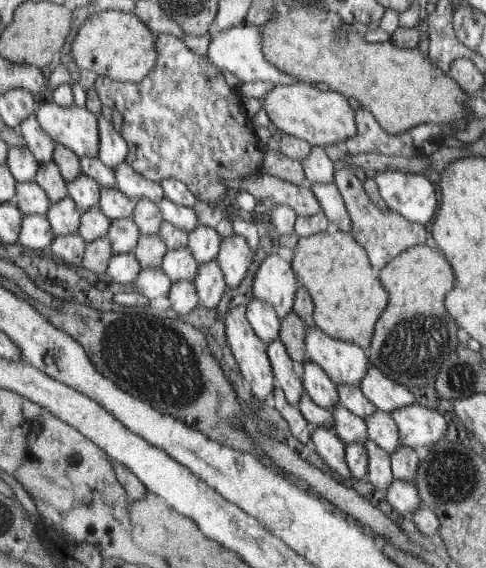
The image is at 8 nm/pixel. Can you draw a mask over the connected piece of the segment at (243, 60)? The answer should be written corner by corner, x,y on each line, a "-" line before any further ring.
246,22
245,24
225,31
212,29
213,40
209,44
206,57
218,68
223,68
233,76
237,77
241,84
253,83
255,81
273,81
275,84
297,83
298,79
291,74
285,73
275,64
272,64
266,58
264,53
264,35
262,29

